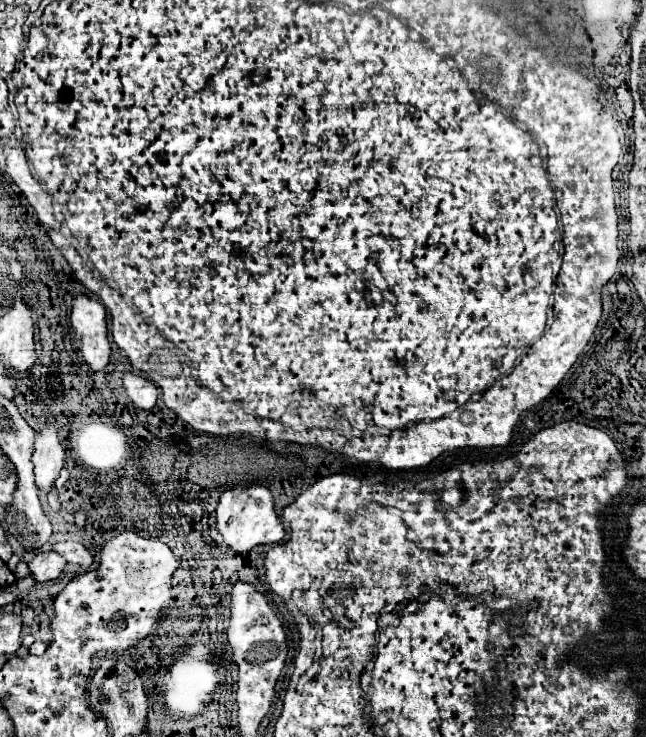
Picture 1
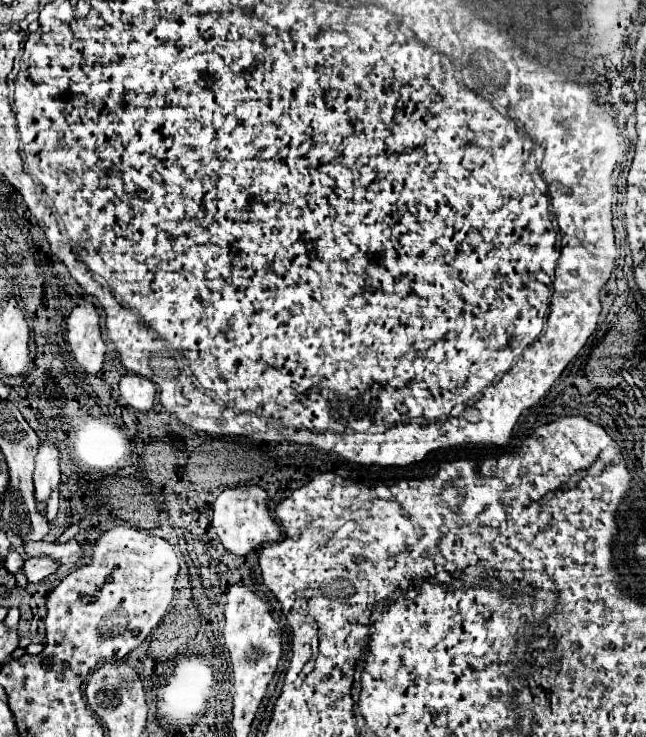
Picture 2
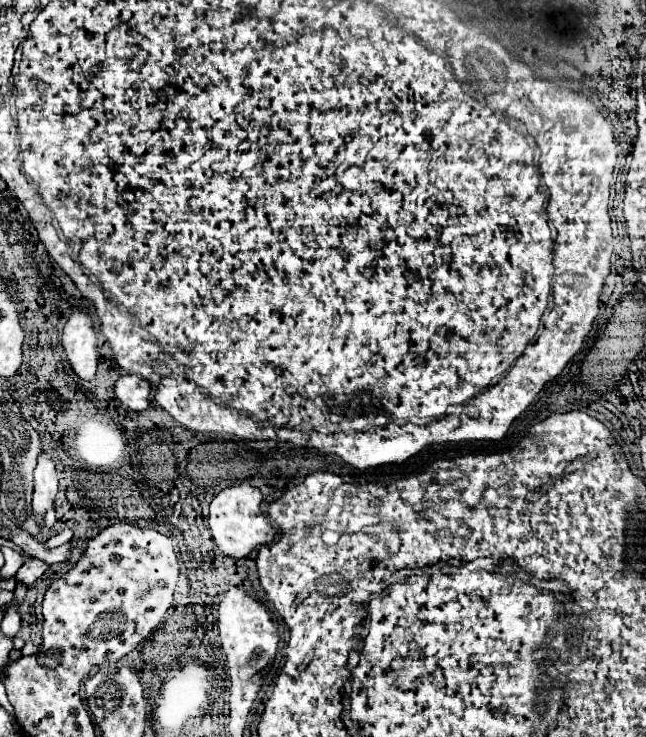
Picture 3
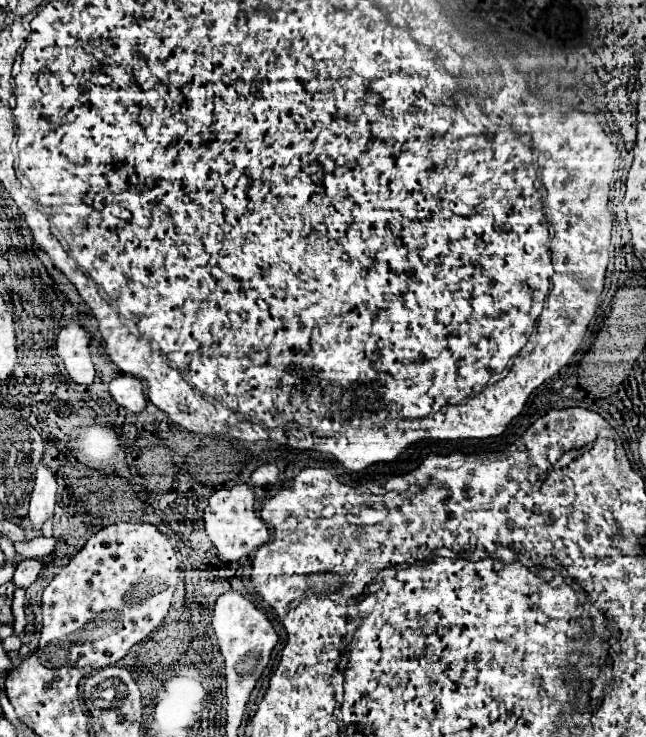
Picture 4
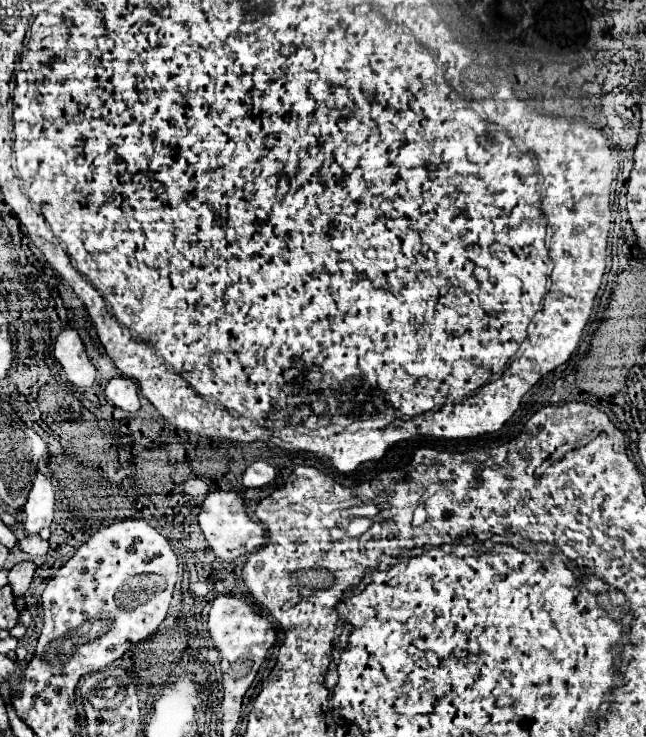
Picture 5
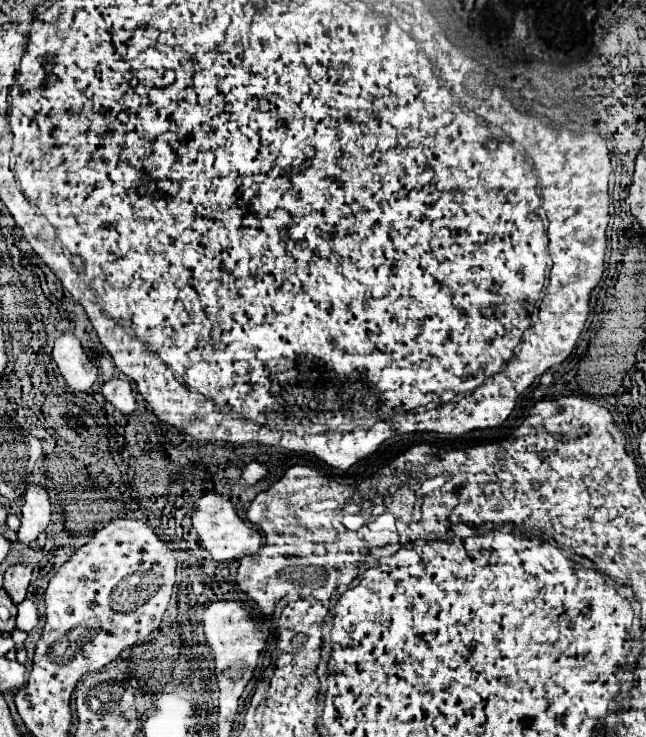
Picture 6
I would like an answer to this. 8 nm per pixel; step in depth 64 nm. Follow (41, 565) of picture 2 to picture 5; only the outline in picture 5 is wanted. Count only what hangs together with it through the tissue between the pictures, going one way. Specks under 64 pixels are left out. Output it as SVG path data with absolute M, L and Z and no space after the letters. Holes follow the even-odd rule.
M20 562L14 568L10 568L10 572L8 572L8 586L12 588L12 594L16 598L22 598L24 592L28 590L34 570L36 570L34 562Z

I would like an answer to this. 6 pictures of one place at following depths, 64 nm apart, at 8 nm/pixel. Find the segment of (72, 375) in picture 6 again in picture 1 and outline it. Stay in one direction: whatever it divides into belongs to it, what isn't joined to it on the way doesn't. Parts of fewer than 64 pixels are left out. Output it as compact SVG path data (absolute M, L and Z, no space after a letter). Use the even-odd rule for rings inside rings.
M78 296L72 308L70 326L74 330L74 338L82 344L76 348L78 354L92 370L102 370L110 358L104 306L94 298Z

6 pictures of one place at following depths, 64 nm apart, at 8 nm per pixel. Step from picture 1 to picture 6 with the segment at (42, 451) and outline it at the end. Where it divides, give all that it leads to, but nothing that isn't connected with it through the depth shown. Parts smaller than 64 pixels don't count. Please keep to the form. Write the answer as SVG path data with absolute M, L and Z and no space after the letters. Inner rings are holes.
M28 486L22 504L18 544L30 548L30 544L36 542L38 534L50 524L50 512L50 500L44 486Z

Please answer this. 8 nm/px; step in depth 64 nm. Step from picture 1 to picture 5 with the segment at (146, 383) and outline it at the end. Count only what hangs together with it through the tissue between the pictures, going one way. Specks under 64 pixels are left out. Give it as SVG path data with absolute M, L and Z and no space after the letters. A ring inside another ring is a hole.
M116 376L112 378L106 388L104 394L110 402L114 402L114 406L126 410L126 412L136 412L140 408L140 400L138 400L138 388L136 382L126 378L126 376Z

